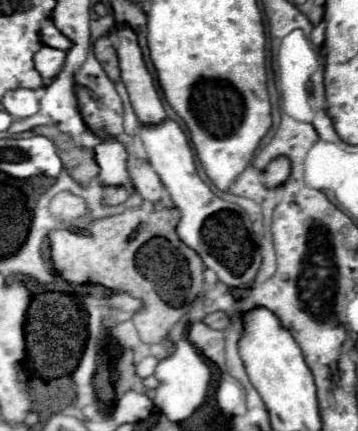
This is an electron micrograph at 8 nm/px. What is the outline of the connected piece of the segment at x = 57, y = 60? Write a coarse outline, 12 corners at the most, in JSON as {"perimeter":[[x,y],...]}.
{"perimeter":[[41,46],[33,60],[45,82],[61,72],[67,52]]}

